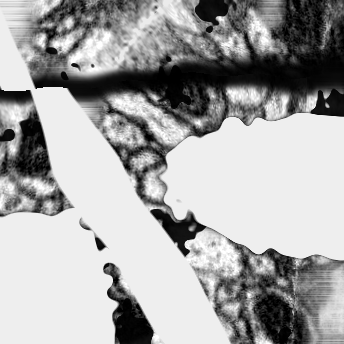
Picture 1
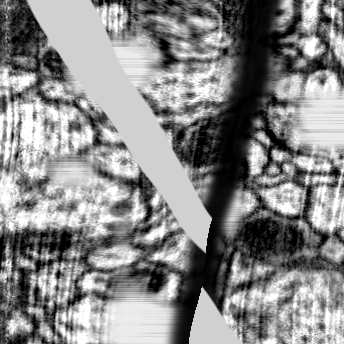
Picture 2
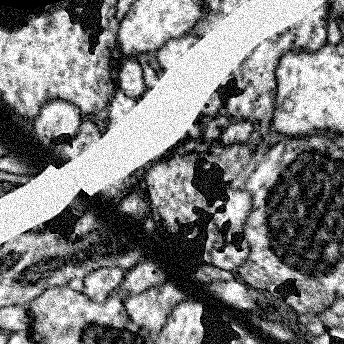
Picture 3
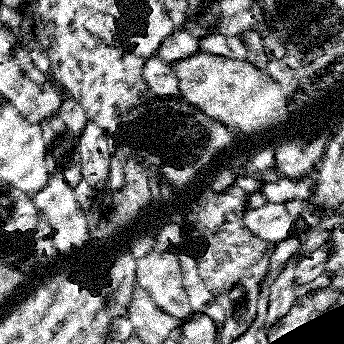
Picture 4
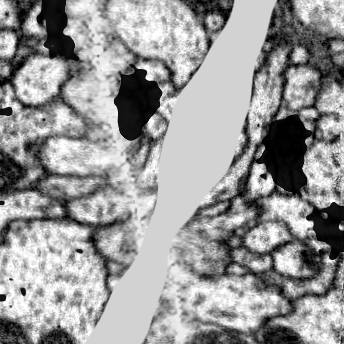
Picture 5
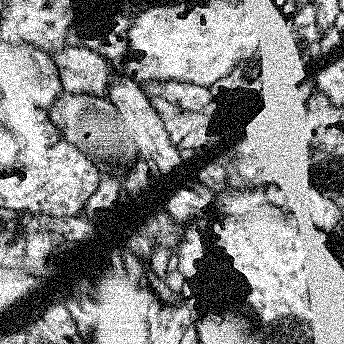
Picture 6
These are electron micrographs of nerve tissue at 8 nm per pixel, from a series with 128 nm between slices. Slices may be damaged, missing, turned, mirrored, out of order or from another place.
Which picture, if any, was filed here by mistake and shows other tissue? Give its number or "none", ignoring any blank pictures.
3

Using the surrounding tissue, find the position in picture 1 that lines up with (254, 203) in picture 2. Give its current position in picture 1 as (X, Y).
(6, 195)

